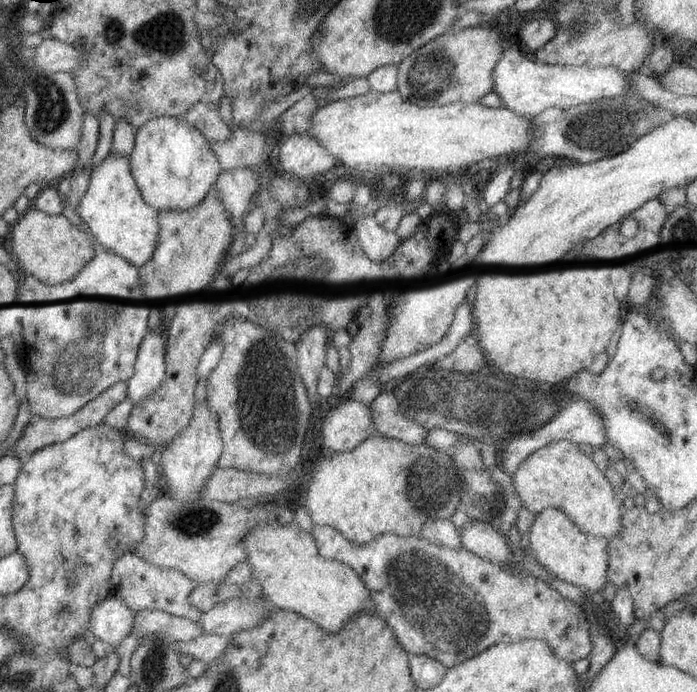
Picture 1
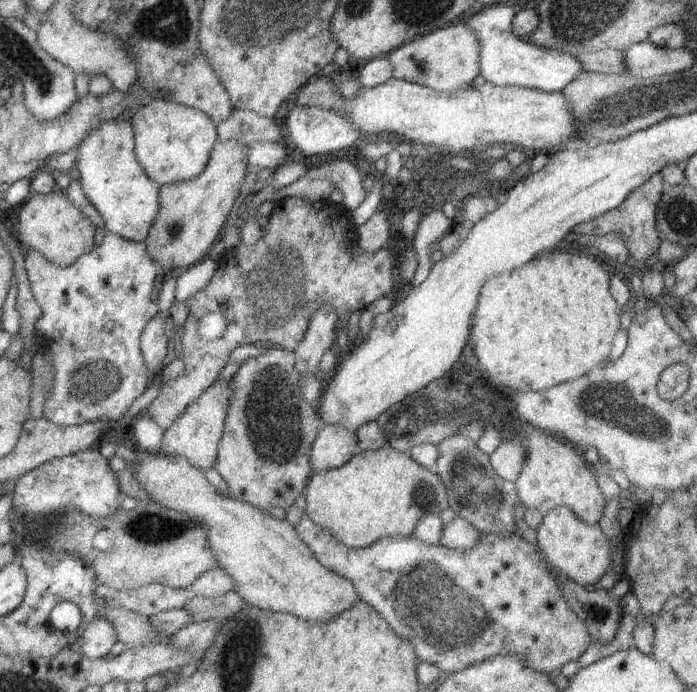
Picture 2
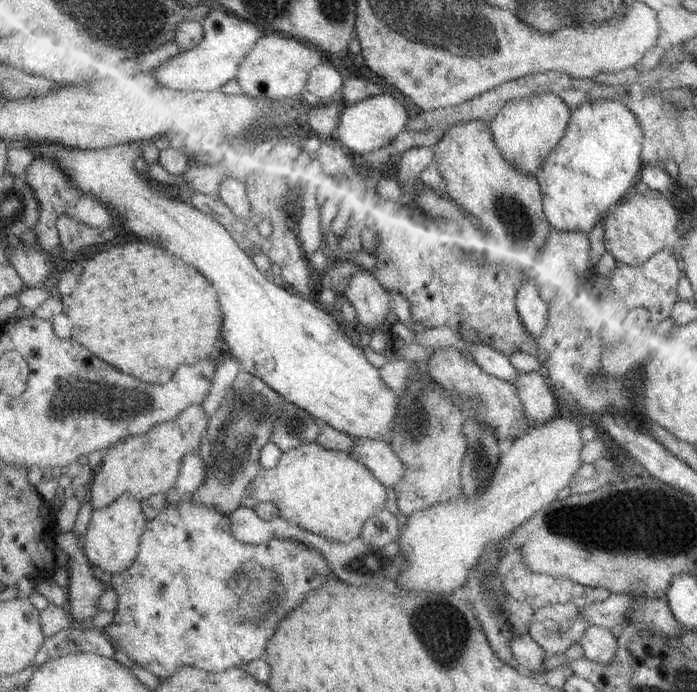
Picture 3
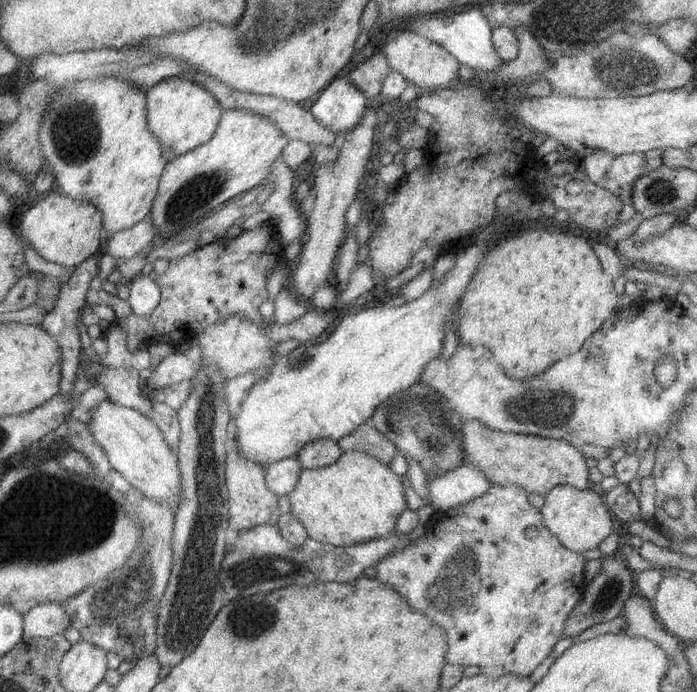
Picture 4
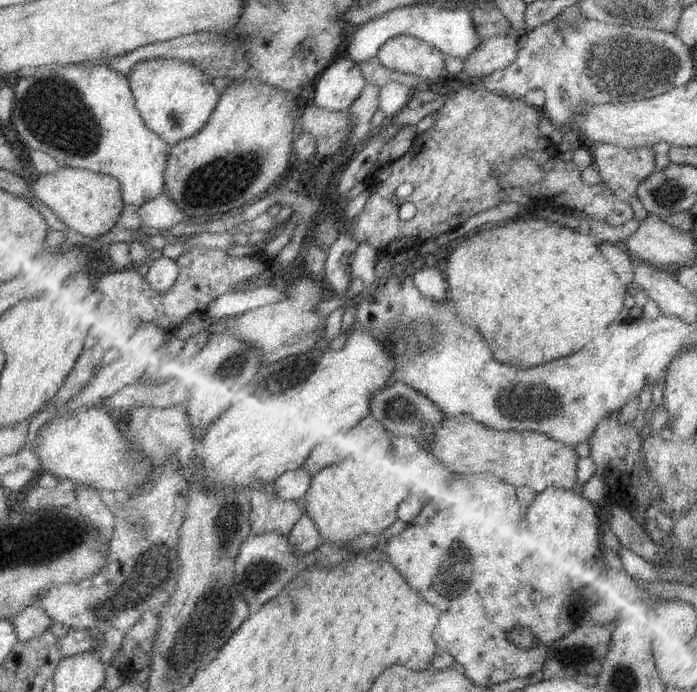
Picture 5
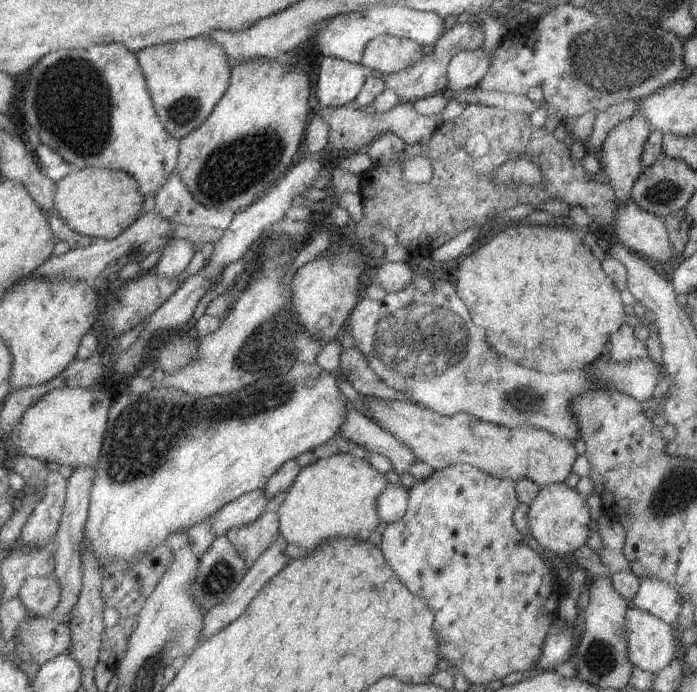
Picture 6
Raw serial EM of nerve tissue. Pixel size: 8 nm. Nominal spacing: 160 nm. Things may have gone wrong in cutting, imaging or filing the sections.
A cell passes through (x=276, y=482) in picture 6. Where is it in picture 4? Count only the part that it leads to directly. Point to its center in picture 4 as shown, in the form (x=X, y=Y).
(x=322, y=453)

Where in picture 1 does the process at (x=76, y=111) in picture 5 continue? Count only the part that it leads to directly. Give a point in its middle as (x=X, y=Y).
(x=119, y=219)

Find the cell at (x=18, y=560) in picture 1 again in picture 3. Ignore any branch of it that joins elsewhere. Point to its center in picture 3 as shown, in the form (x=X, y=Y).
(x=687, y=604)

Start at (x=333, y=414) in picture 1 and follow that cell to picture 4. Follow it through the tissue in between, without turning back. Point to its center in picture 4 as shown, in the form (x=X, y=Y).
(x=279, y=478)

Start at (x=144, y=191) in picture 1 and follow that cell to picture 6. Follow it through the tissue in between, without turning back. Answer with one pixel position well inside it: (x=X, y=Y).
(x=186, y=79)

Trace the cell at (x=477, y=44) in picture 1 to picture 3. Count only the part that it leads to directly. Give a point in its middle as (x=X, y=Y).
(x=277, y=67)

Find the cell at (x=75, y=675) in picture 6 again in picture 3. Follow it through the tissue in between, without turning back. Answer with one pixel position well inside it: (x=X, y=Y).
(x=599, y=645)

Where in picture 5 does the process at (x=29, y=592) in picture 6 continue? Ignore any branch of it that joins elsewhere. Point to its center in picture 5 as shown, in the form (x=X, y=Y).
(x=140, y=571)

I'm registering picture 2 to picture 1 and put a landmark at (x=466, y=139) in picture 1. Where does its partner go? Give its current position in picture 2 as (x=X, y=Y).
(x=465, y=123)

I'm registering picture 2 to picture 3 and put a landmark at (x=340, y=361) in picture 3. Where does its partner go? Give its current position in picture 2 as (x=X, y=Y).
(x=349, y=364)

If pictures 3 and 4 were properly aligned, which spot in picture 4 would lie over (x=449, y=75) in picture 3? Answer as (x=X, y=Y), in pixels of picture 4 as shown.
(x=265, y=79)

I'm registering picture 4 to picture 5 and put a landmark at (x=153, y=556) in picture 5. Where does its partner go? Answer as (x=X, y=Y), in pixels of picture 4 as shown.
(x=144, y=547)

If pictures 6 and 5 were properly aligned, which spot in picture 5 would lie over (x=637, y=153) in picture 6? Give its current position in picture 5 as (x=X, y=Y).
(x=636, y=153)

